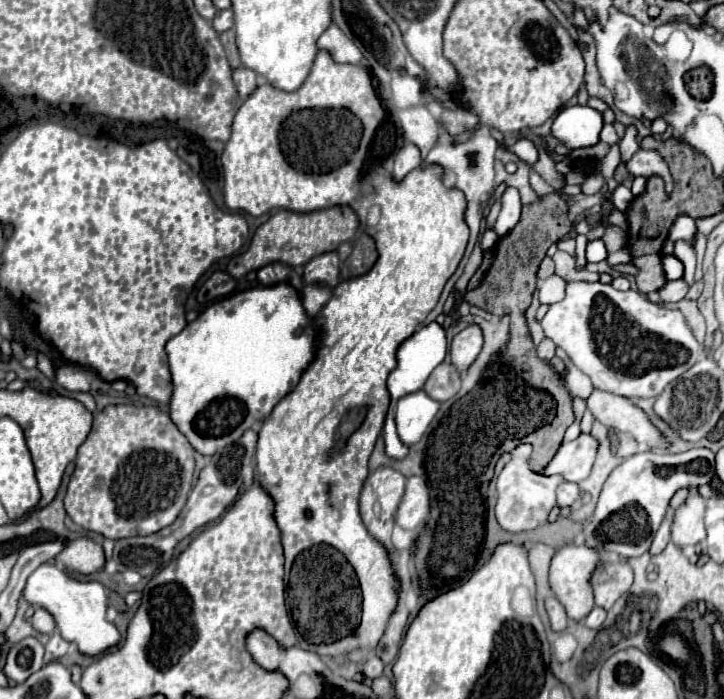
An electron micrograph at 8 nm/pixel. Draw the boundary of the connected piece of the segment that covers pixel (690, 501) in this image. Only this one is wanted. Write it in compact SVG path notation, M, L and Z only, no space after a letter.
M691 489L687 501L675 509L671 527L671 537L675 545L697 545L701 539L705 539L705 503L707 501L697 493L697 489Z

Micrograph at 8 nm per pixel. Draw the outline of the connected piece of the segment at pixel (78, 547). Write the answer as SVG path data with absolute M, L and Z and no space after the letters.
M77 537L65 545L65 549L57 555L57 561L65 565L65 569L69 571L89 575L105 565L105 555L103 555L103 547L93 539Z

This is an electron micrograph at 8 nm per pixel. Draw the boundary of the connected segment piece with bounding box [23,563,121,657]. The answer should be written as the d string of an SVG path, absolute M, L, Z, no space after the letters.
M43 563L27 579L27 585L23 589L23 597L31 605L41 603L55 617L61 637L75 643L79 653L83 653L83 655L95 657L121 641L117 627L105 619L107 593L105 593L105 587L97 581L77 581L77 579L71 579L57 565Z

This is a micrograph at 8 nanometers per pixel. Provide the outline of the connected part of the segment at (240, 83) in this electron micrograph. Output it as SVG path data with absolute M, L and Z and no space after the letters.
M237 67L237 69L233 69L233 81L237 85L241 99L245 99L257 87L257 73L247 67Z

